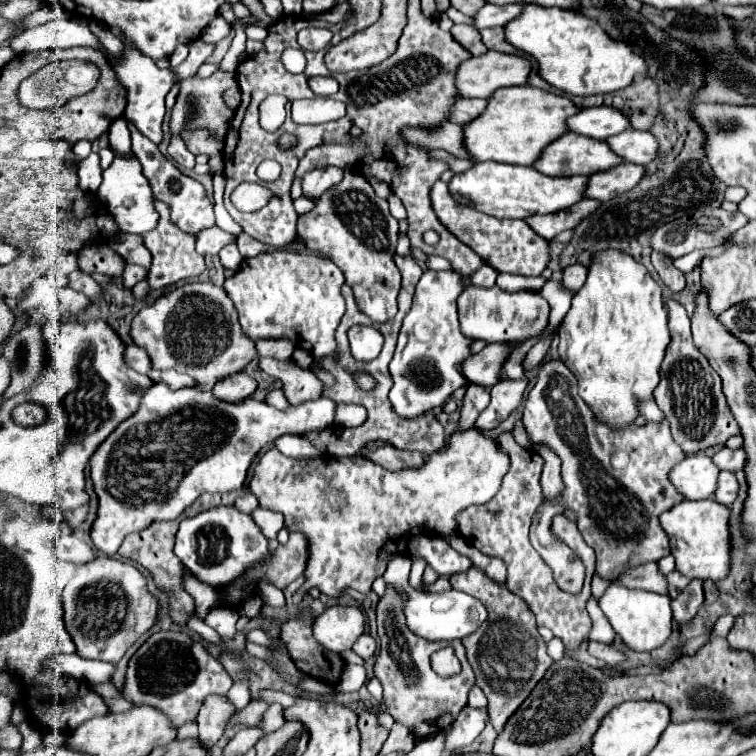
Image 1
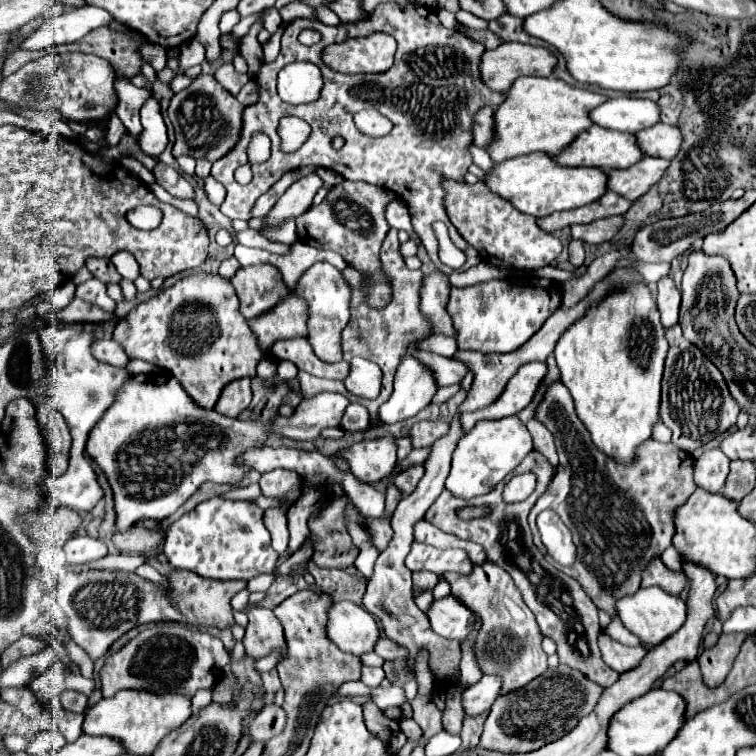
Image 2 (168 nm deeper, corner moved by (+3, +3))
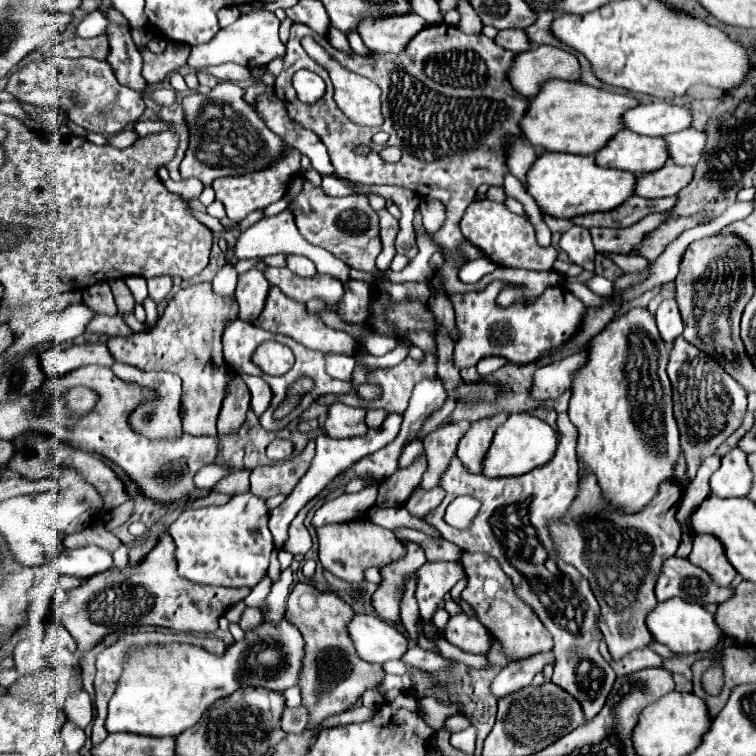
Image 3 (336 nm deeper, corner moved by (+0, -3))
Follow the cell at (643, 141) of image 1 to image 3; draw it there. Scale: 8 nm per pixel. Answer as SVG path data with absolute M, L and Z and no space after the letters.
M686 128L682 132L674 132L670 136L664 136L668 146L668 156L678 166L694 166L704 150L706 136L704 132Z

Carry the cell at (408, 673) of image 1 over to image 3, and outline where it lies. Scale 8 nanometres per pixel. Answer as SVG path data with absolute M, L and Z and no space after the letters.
M400 540L400 542L406 548L406 556L402 560L396 560L394 564L386 564L386 568L380 570L382 582L378 584L376 592L372 594L374 612L382 620L386 620L394 626L402 624L400 602L402 602L402 596L406 590L406 580L410 578L412 572L416 572L426 562L424 550L418 548L418 544L414 544L410 540Z

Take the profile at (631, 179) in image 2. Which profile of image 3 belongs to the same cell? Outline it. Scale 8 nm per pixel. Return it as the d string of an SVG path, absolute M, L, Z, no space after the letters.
M666 162L662 168L636 176L634 194L642 198L666 198L676 196L692 180L690 166L676 166Z

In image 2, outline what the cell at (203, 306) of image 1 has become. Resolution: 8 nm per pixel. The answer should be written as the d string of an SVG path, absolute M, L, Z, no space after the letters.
M191 274L171 288L135 306L113 330L113 340L123 346L129 358L151 362L169 370L189 394L189 398L211 410L229 382L255 376L255 366L263 358L259 342L247 320L239 312L239 298L229 280L219 274Z

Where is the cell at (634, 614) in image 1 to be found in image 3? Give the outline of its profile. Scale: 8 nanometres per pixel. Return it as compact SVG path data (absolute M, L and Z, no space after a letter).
M670 598L664 602L658 602L648 614L646 614L646 626L650 628L650 634L656 642L670 648L674 654L690 654L690 652L712 652L718 646L718 624L714 616L704 610L700 604L686 602L682 598Z

